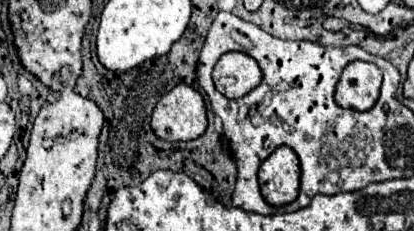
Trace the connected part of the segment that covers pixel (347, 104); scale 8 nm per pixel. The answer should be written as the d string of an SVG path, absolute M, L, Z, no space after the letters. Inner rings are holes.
M353 61L341 73L335 91L335 101L345 109L369 111L379 97L381 81L383 73L377 65Z

